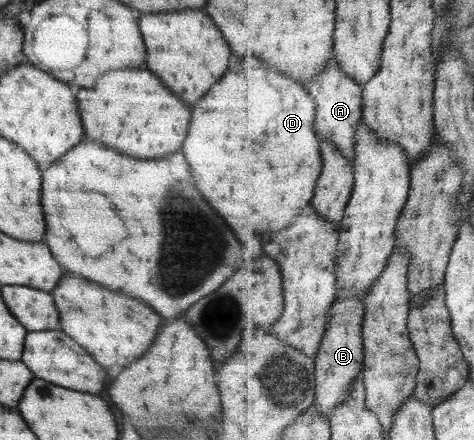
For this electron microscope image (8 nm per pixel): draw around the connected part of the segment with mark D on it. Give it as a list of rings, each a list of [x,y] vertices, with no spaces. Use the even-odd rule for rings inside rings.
[[[238,60],[236,62],[230,62],[230,68],[224,72],[224,76],[220,78],[220,82],[216,82],[204,96],[202,100],[198,100],[194,106],[192,106],[192,116],[190,116],[190,124],[188,124],[188,134],[182,142],[182,156],[184,160],[188,162],[188,168],[190,168],[190,176],[192,176],[192,182],[194,186],[198,188],[198,192],[202,194],[202,198],[208,202],[208,206],[226,222],[226,226],[232,230],[232,234],[236,236],[236,240],[240,240],[240,236],[262,236],[266,235],[266,232],[278,232],[288,226],[292,225],[294,221],[298,219],[298,216],[302,213],[302,210],[306,209],[308,204],[311,204],[311,200],[315,195],[315,190],[319,178],[323,171],[323,156],[321,155],[321,140],[316,131],[316,119],[317,119],[317,104],[313,96],[310,96],[302,84],[298,84],[296,80],[290,80],[286,76],[282,76],[282,72],[278,72],[276,68],[266,68],[266,64],[262,60],[240,60],[240,76],[238,76]]]

